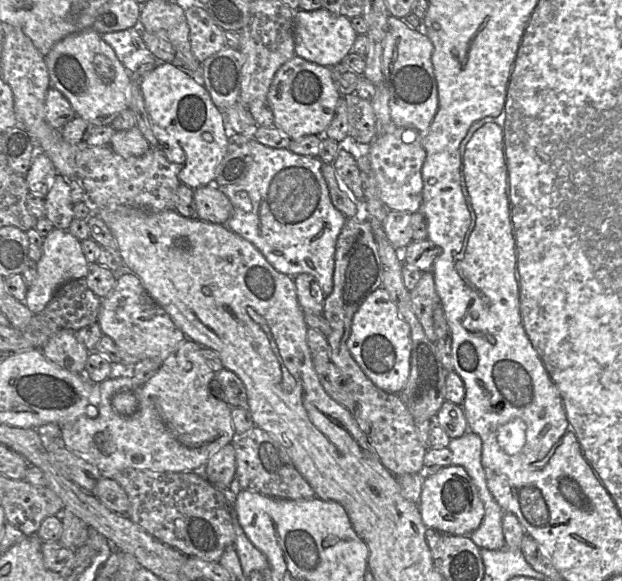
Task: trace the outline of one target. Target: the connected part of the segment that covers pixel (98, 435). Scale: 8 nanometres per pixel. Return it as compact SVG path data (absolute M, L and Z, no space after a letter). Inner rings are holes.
M187 338L162 362L147 382L135 384L134 379L128 375L100 382L98 416L91 418L84 414L73 423L61 427L65 448L96 466L102 476L110 479L118 471L128 468L174 473L200 472L215 453L232 442L236 433L231 418L232 407L211 392L210 383L214 376L215 372L201 353L201 346ZM121 391L133 392L138 400L138 409L132 416L122 416L112 407L112 397Z

